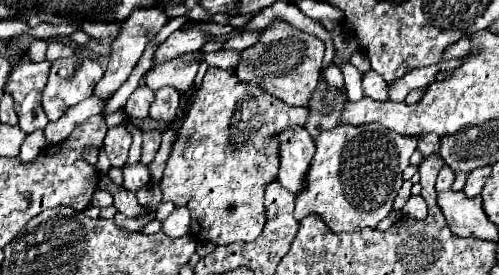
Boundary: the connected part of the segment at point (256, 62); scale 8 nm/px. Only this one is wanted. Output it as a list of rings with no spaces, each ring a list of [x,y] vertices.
[[[273,21],[269,29],[261,31],[259,41],[243,51],[239,65],[233,69],[239,81],[259,85],[263,93],[285,101],[287,105],[309,107],[311,93],[317,87],[317,75],[321,71],[321,61],[325,53],[325,43],[315,35],[303,33],[285,21]]]

